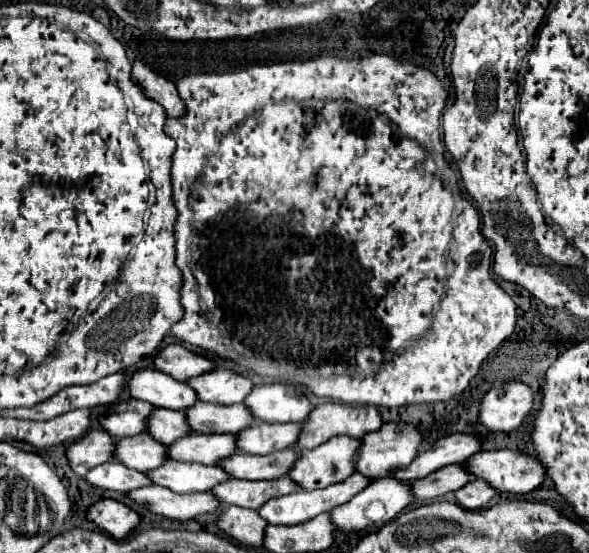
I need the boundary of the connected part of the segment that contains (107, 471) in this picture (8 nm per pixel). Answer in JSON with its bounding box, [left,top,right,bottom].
[85,461,151,493]

